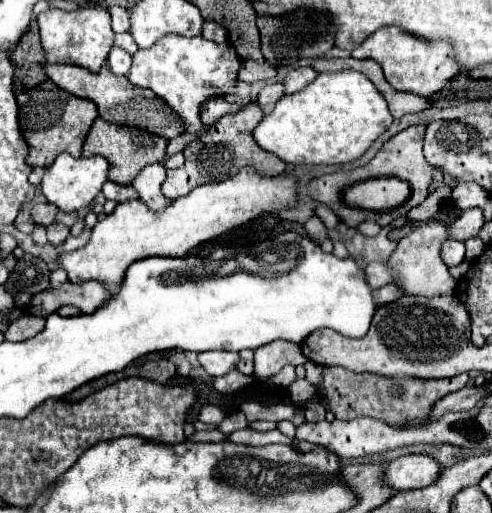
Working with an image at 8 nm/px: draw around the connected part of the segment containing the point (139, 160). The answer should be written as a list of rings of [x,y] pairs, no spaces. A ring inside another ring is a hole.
[[[98,117],[84,141],[84,151],[82,155],[102,155],[110,163],[108,179],[118,183],[118,185],[130,185],[134,177],[140,173],[142,167],[150,163],[160,163],[166,157],[166,141],[162,137],[156,137],[148,131],[136,129],[136,127],[126,127],[126,125],[116,125],[108,123],[102,117]]]

